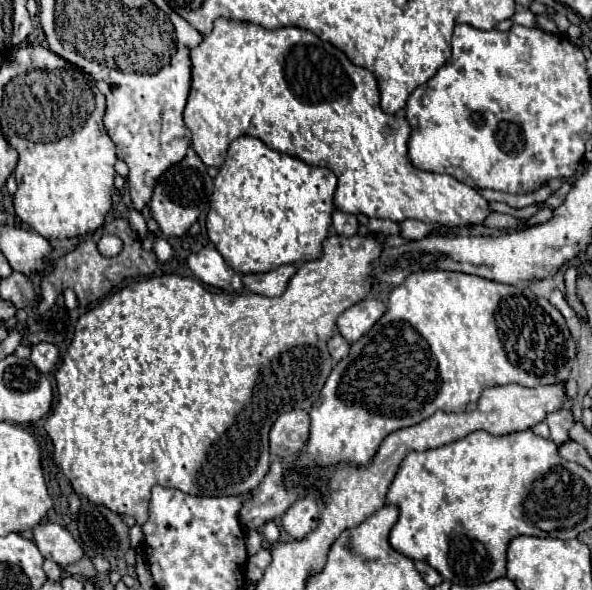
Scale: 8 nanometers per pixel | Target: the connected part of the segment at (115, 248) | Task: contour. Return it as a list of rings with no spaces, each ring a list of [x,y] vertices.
[[[104,235],[104,237],[98,241],[98,249],[100,249],[102,255],[112,257],[112,255],[120,253],[120,249],[122,249],[122,241],[120,241],[118,237],[114,237],[114,235]]]

